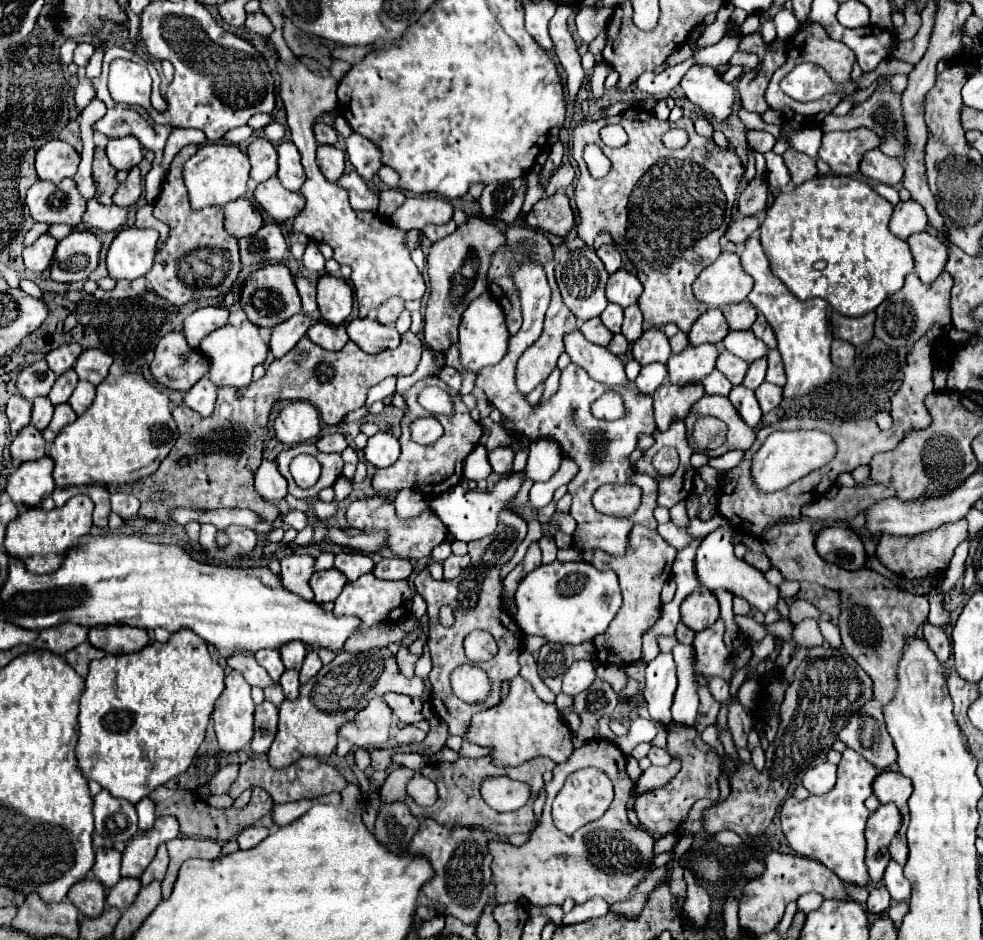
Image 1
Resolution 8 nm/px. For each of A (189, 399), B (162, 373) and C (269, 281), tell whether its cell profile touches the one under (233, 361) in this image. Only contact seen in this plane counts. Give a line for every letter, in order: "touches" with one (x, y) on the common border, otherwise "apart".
A: touches (212, 381)
B: touches (206, 360)
C: touches (252, 323)

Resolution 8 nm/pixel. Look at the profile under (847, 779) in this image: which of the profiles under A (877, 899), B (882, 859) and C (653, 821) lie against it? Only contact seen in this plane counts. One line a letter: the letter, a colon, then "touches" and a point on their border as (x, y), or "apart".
A: touches (876, 887)
B: touches (865, 852)
C: apart

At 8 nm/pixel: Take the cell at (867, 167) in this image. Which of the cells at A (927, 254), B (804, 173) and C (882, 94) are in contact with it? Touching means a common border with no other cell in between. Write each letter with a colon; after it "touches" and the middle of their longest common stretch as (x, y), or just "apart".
A: apart
B: apart
C: touches (888, 155)

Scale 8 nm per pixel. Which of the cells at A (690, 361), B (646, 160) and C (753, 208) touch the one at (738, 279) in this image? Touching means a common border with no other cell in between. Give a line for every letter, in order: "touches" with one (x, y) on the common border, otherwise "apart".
A: apart
B: touches (696, 278)
C: apart

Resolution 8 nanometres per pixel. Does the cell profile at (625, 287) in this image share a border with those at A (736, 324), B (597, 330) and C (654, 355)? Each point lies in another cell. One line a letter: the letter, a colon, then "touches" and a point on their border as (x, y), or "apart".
A: apart
B: apart
C: apart

